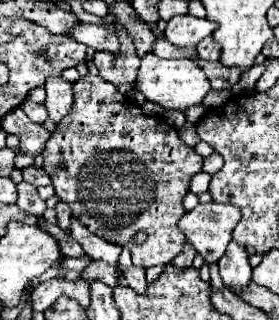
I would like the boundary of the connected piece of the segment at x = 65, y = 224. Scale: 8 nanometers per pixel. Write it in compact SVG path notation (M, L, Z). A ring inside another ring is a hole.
M58 202L56 204L56 216L58 216L58 226L68 232L70 230L70 220L72 220L72 212L70 212L70 206L66 202Z

